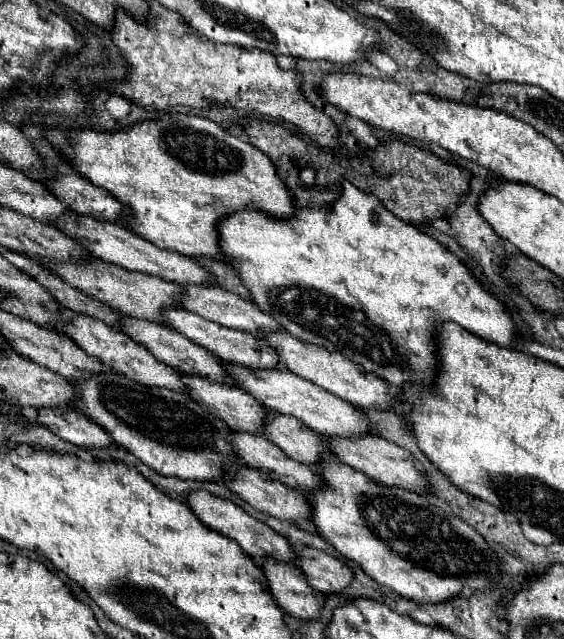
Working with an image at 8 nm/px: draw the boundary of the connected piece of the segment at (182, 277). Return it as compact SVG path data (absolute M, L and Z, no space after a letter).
M68 211L66 217L58 217L54 221L56 229L60 229L66 237L78 241L82 247L86 247L86 251L92 257L98 257L102 261L126 267L130 271L142 271L148 275L158 275L162 279L174 281L174 283L214 283L210 273L200 267L194 259L184 257L176 251L166 251L166 249L158 249L156 245L144 241L142 237L134 235L130 229L126 229L124 225L118 223L110 223L110 221L98 221L94 217L86 217L86 215L78 215L74 211Z

